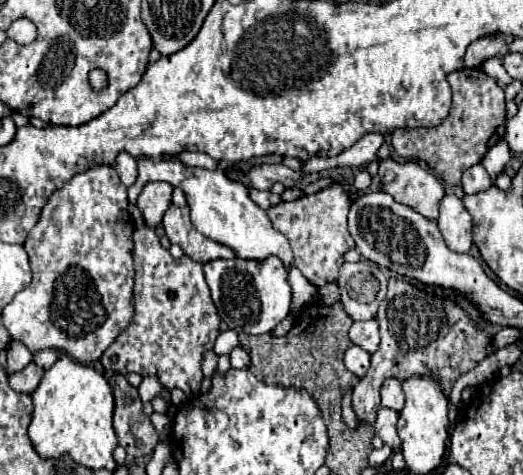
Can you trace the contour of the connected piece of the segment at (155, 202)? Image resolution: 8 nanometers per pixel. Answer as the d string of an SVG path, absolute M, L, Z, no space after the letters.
M148 183L138 197L138 209L148 227L156 227L172 201L172 185L170 183Z

